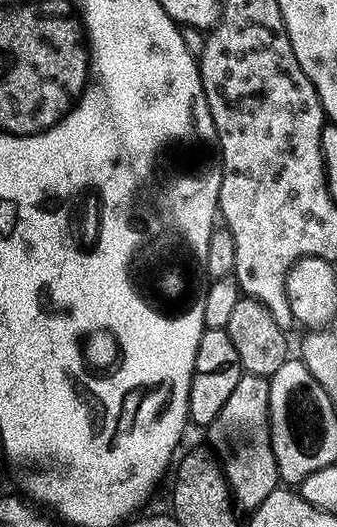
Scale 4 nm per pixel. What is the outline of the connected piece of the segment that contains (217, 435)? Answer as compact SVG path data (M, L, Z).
M250 372L242 374L239 386L223 405L223 410L207 425L212 455L221 466L221 472L229 483L232 499L238 509L258 508L279 486L277 463L271 446L269 429L269 382L264 376Z

